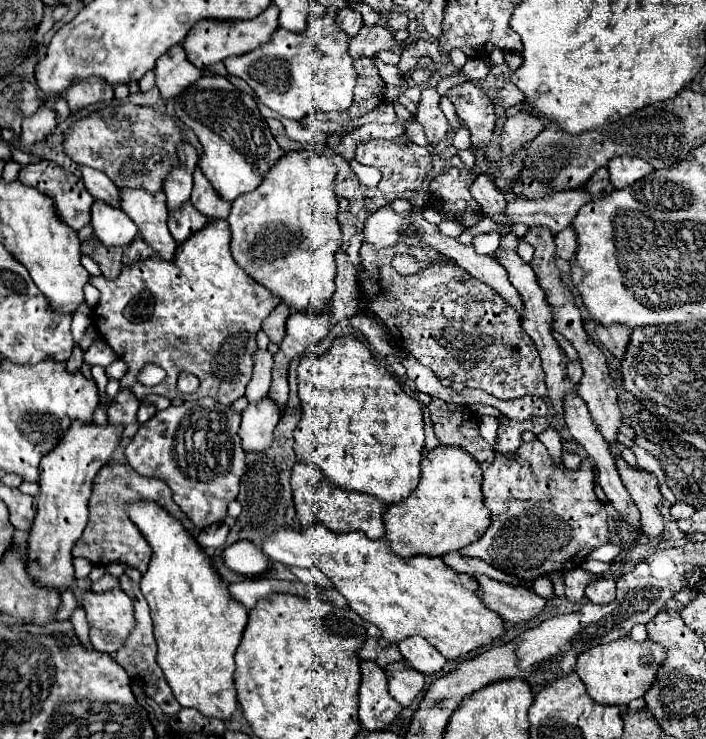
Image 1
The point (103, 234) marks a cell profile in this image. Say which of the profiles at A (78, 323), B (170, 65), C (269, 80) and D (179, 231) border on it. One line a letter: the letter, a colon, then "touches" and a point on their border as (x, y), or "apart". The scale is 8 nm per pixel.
A: apart
B: apart
C: apart
D: apart

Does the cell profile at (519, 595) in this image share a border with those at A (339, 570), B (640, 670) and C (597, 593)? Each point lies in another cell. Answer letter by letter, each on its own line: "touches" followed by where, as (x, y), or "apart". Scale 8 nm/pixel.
A: touches (484, 602)
B: apart
C: apart

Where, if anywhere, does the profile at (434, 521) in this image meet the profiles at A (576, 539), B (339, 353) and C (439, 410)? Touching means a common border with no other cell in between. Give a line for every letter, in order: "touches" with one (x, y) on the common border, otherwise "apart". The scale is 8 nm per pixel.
A: touches (485, 506)
B: touches (416, 484)
C: touches (466, 451)

